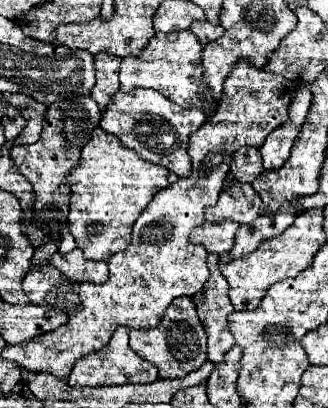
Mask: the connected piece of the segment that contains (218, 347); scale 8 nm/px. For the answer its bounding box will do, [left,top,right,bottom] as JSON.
[193,253,235,363]

